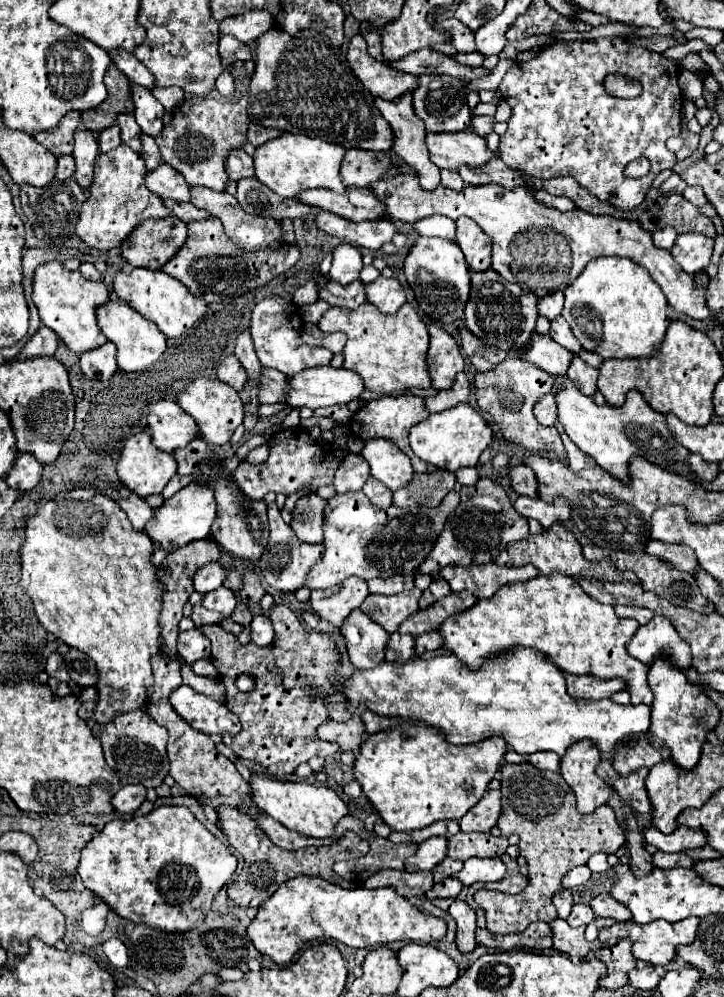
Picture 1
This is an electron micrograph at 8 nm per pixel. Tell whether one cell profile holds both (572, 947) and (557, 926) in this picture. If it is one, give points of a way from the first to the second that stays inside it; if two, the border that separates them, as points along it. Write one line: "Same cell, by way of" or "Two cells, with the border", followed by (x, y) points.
Same cell, by way of (574, 943)

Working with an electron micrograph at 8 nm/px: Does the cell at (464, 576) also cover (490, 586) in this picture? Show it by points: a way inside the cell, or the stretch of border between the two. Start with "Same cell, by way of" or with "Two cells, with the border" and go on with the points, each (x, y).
Same cell, by way of (476, 573), (490, 584)

